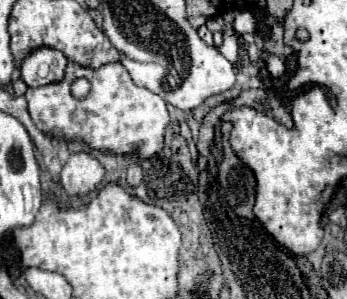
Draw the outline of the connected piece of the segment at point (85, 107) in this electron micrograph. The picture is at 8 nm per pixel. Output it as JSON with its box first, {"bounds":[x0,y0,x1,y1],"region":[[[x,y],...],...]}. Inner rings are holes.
{"bounds":[28,64,168,158],"region":[[[68,64],[68,72],[60,84],[48,84],[42,88],[28,90],[28,110],[34,124],[44,132],[60,130],[62,140],[84,140],[96,150],[110,150],[114,154],[138,154],[140,158],[150,158],[162,150],[164,128],[168,126],[166,102],[132,82],[128,70],[116,64],[104,64],[104,68],[90,70],[80,68],[78,64]],[[76,78],[88,78],[90,94],[84,100],[78,100],[70,92],[70,84]]]}

